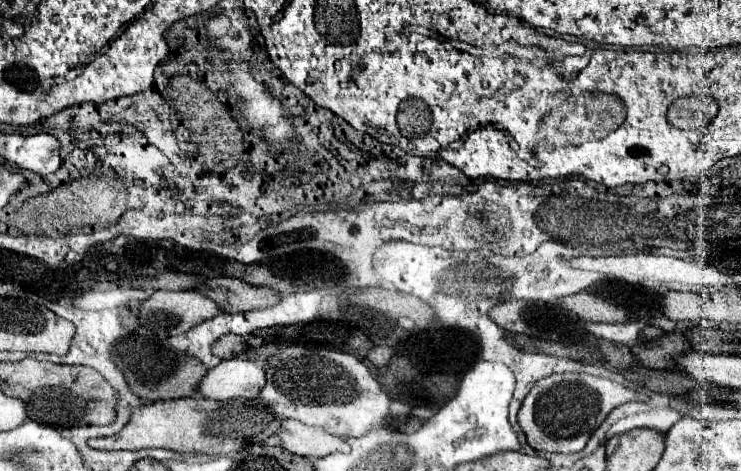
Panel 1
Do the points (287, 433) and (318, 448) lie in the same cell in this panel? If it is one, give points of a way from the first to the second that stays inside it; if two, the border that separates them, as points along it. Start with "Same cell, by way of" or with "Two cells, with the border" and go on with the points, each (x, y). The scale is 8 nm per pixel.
Same cell, by way of (301, 442)

